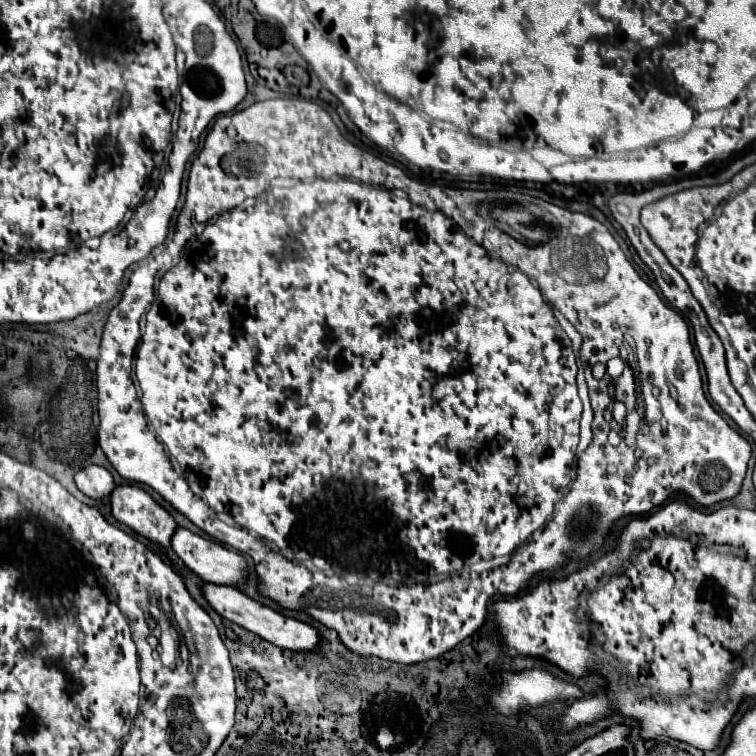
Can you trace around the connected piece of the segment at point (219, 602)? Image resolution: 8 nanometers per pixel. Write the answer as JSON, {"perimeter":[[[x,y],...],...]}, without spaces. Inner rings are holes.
{"perimeter":[[[205,583],[203,585],[203,593],[207,597],[207,601],[211,603],[211,607],[223,615],[225,619],[245,627],[247,631],[259,635],[261,639],[281,647],[281,649],[289,649],[289,651],[317,651],[319,643],[321,643],[321,635],[315,627],[311,627],[309,623],[303,623],[303,621],[297,621],[293,617],[285,617],[277,611],[273,611],[271,607],[265,607],[257,601],[253,601],[251,597],[243,595],[239,589],[233,589],[233,587],[221,587],[221,585],[213,585],[213,583]]]}

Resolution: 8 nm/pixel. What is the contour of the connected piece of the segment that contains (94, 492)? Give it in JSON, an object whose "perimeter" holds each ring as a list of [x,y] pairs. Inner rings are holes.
{"perimeter":[[[95,465],[95,467],[83,467],[75,475],[75,483],[77,483],[77,487],[87,497],[93,497],[93,499],[107,497],[115,489],[113,475],[105,467],[99,465]]]}

